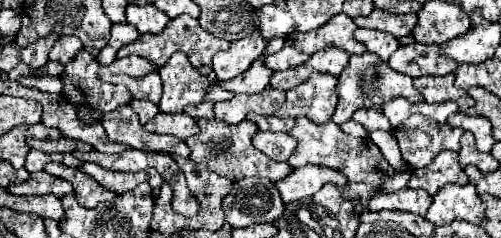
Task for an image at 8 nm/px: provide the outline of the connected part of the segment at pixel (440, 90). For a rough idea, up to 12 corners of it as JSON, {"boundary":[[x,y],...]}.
{"boundary":[[454,74],[412,80],[426,102],[458,104],[460,112],[474,100],[454,86]]}

